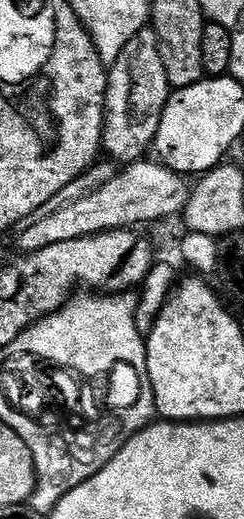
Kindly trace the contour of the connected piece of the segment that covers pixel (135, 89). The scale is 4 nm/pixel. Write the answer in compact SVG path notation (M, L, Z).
M153 27L141 28L124 46L124 54L115 64L109 65L106 81L106 125L102 127L102 152L109 159L125 166L135 163L147 155L154 147L154 139L160 130L160 118L164 114L164 106L172 91L168 82L168 70L164 70L163 46Z

